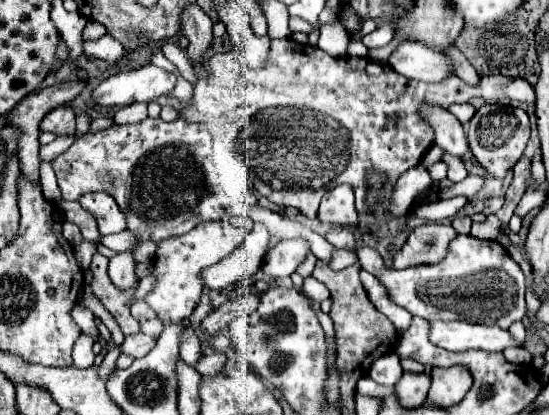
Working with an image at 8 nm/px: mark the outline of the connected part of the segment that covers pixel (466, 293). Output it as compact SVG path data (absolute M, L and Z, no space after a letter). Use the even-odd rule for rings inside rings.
M456 236L450 242L446 258L442 262L432 266L414 266L406 270L380 268L380 258L376 256L374 248L364 246L356 250L356 254L360 258L360 266L374 274L388 288L390 298L414 316L426 320L468 320L486 326L498 326L502 330L508 330L510 324L526 318L524 274L520 266L510 258L506 248L496 240ZM464 280L468 280L466 286Z

